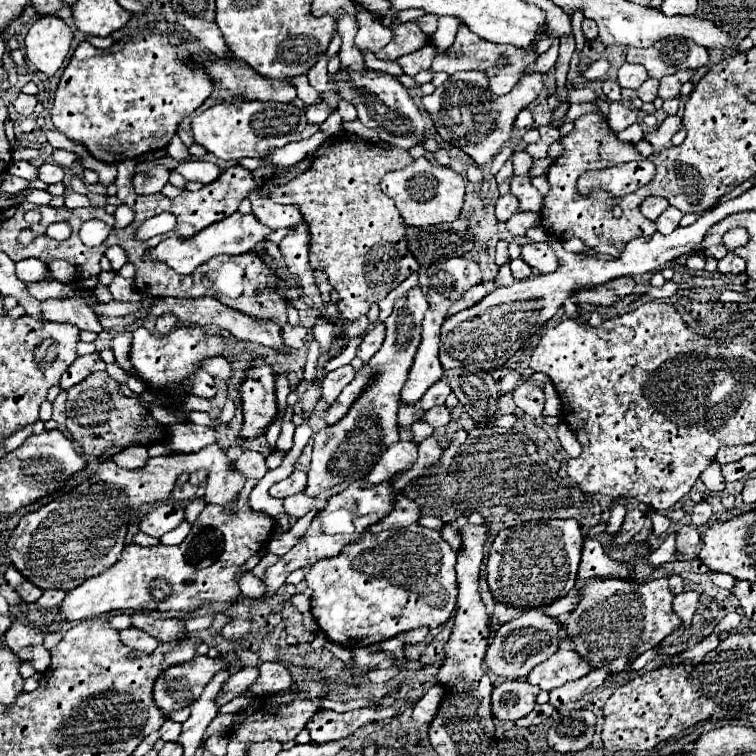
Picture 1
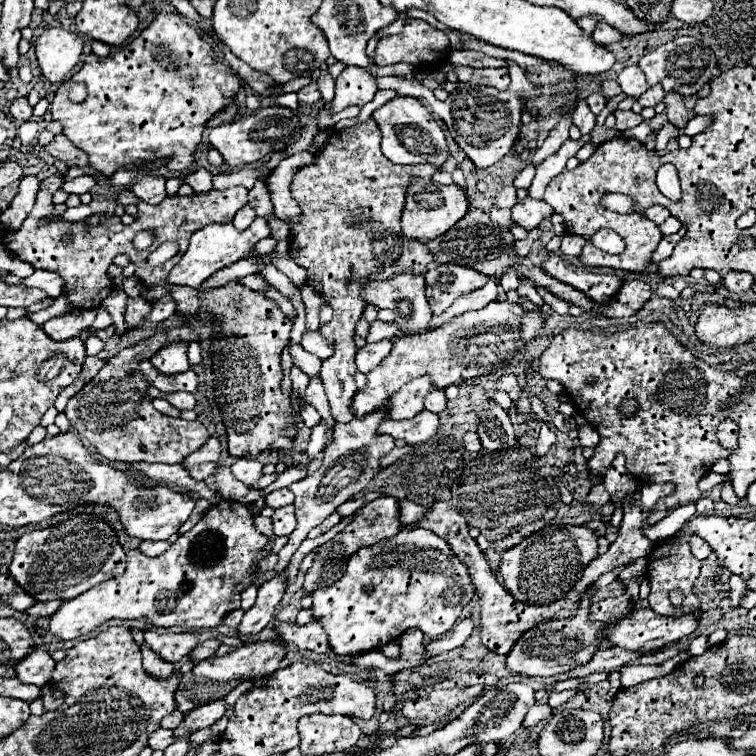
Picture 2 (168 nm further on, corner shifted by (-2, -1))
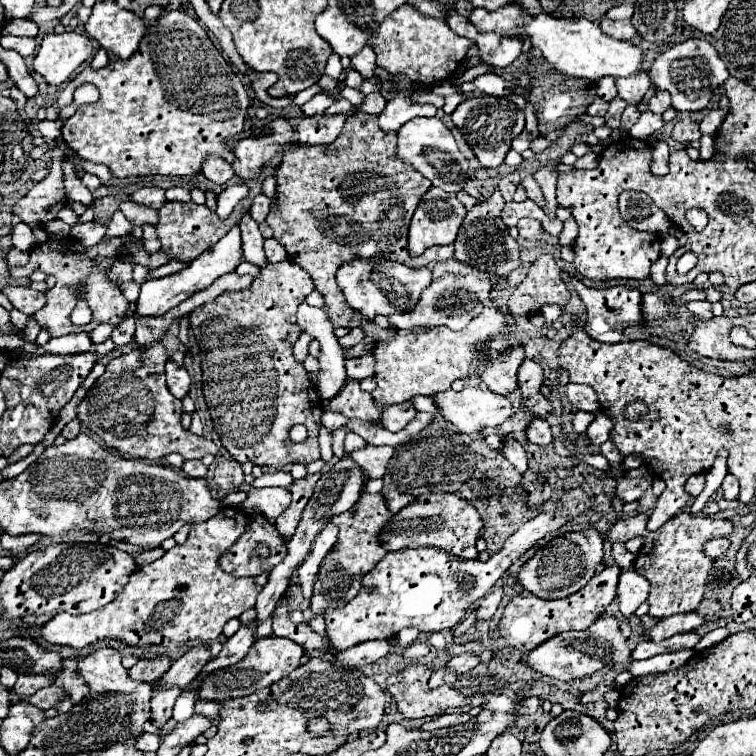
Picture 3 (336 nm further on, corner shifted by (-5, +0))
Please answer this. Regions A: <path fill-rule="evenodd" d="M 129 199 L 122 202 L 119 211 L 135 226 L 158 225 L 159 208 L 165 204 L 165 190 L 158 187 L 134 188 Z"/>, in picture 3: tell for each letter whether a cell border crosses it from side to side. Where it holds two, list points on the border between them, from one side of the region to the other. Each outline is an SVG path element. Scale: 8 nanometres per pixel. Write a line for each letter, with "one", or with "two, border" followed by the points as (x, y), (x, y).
A: two, border (129, 199), (155, 208), (158, 211)

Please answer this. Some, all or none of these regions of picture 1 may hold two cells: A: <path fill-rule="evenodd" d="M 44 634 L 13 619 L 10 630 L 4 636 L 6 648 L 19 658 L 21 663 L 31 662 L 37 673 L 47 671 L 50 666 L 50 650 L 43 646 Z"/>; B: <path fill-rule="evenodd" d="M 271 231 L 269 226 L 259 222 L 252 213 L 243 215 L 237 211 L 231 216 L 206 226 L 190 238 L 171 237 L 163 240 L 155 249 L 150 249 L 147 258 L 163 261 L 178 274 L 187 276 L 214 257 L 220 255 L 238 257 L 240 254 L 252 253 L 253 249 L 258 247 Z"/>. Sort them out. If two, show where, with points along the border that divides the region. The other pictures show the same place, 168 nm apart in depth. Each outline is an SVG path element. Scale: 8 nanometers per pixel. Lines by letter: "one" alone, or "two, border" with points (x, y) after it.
A: one
B: one

